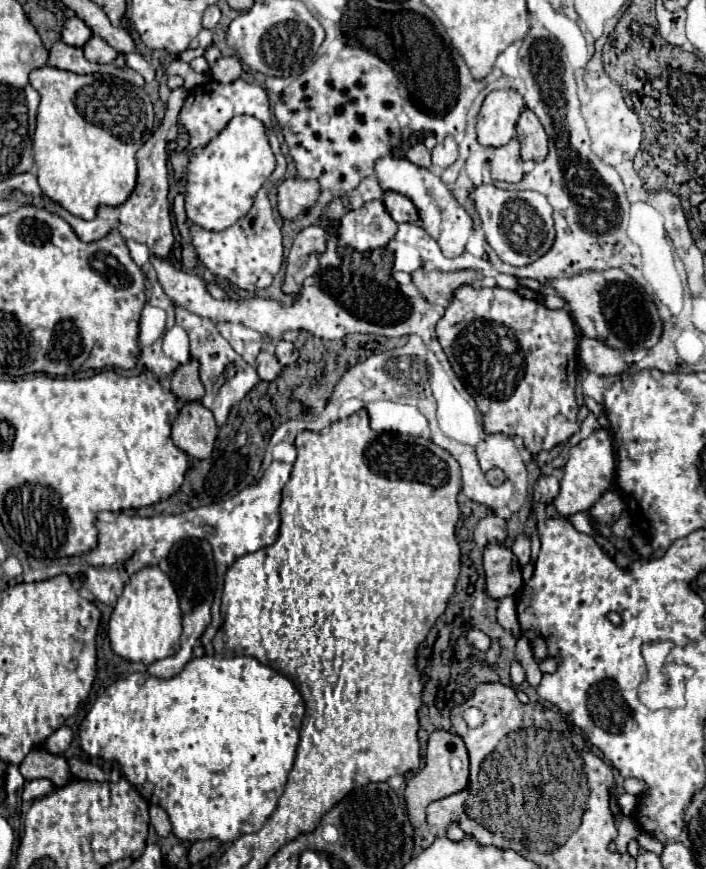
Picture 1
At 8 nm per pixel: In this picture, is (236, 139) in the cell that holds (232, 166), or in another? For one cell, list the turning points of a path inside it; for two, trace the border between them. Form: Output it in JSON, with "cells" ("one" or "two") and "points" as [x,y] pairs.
{"cells":"one","points":[[231,153]]}

